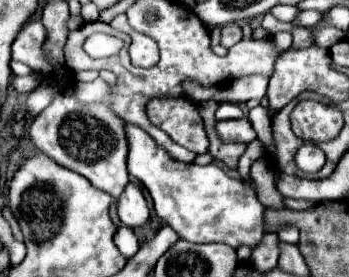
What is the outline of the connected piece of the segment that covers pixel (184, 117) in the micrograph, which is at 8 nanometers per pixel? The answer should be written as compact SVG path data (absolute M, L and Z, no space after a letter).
M151 100L147 106L149 120L167 132L177 144L197 154L207 152L209 140L197 106L189 100Z

